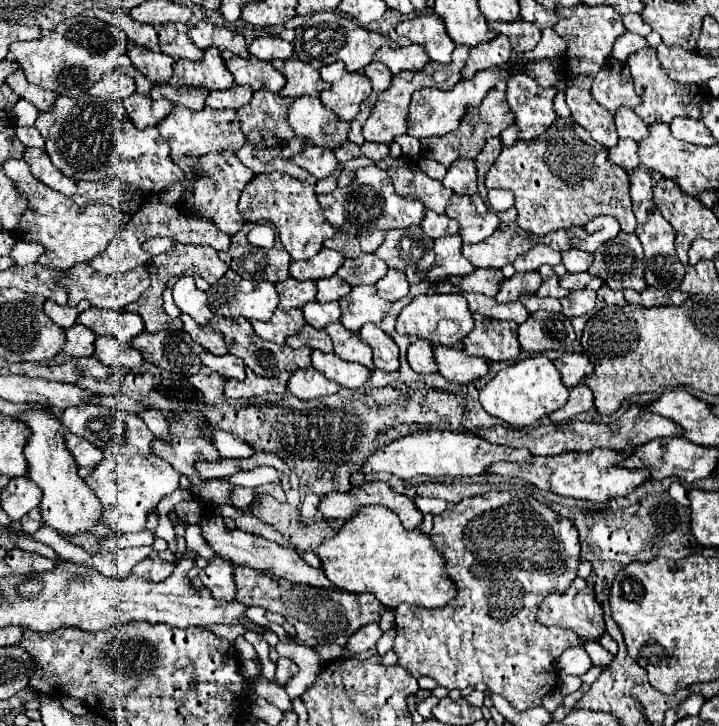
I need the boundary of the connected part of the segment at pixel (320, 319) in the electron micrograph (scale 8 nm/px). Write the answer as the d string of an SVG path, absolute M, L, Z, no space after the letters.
M311 301L303 307L305 321L315 329L325 329L329 323L337 323L341 319L339 303L317 303Z

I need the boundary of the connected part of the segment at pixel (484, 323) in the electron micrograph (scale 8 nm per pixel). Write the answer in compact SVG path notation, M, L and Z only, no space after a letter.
M473 313L475 327L463 339L467 355L479 355L489 361L511 361L519 355L521 347L517 341L517 323L499 321Z

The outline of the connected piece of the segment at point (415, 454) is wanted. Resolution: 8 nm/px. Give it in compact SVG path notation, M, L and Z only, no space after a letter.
M415 431L407 437L393 441L385 449L379 449L375 455L371 455L369 461L363 465L363 471L365 473L387 471L401 479L411 479L417 475L473 477L473 475L483 475L497 461L529 463L533 461L533 455L529 449L509 449L509 447L493 445L473 433L455 433L455 431L421 431L419 433Z

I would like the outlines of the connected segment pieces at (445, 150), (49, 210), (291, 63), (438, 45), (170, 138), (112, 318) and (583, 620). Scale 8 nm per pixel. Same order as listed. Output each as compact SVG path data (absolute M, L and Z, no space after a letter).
M493 89L493 91L489 91L489 95L485 95L485 99L477 107L471 107L469 111L465 111L465 119L461 119L457 131L451 131L451 133L447 133L443 137L421 139L421 155L439 161L445 167L449 167L459 157L475 159L481 153L485 141L489 137L497 137L509 125L513 125L513 111L505 101L505 93L499 91L499 89Z
M9 159L5 165L5 175L15 181L19 193L29 199L29 209L23 213L17 233L23 241L41 243L47 253L37 261L45 267L69 269L77 263L85 263L95 255L103 253L117 231L125 225L125 217L119 209L111 205L87 205L79 207L63 193L47 187L39 179L35 179L29 171L29 165L23 159Z
M275 59L271 61L277 71L281 71L287 77L287 85L279 91L281 97L301 97L311 95L317 97L323 89L329 89L329 83L325 83L315 67L311 67L305 61L299 59Z
M431 13L403 21L395 27L395 31L417 45L423 45L433 61L451 63L451 53L455 49L455 43L449 39L445 23L441 23L439 15Z
M173 107L173 111L161 119L161 123L157 123L157 129L161 133L161 137L169 143L171 147L171 159L175 165L179 165L189 179L197 177L197 169L199 169L199 157L211 151L233 151L237 153L245 143L245 133L239 127L241 123L237 123L237 115L233 109L211 109L211 107L203 107L201 111L189 111L187 107Z
M89 307L77 319L81 325L89 327L95 335L115 335L119 341L131 341L145 331L143 319L129 311L111 311Z
M579 577L569 585L569 589L561 591L561 593L553 593L541 603L541 607L537 611L537 621L543 625L557 625L557 627L571 629L583 641L597 641L605 633L603 609L595 599L595 591L587 581L583 581Z

